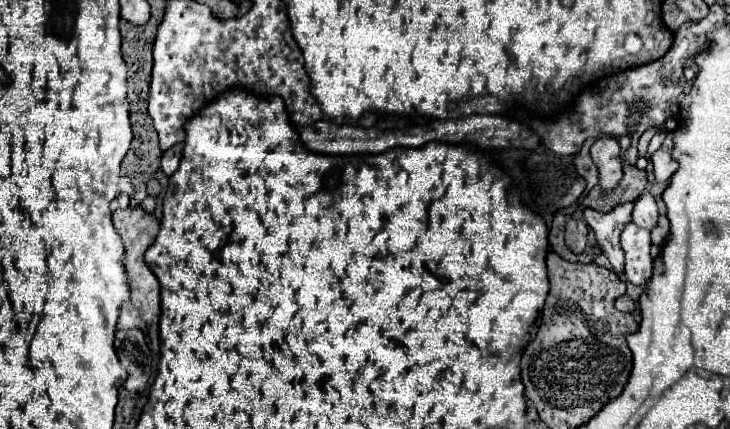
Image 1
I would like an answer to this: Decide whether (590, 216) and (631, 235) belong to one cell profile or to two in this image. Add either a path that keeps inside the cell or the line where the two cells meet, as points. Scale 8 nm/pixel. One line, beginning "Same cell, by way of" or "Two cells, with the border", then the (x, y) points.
Two cells, with the border (624, 262), (626, 260), (624, 250), (620, 246), (619, 235), (622, 233), (623, 227), (626, 227), (626, 224), (629, 224), (631, 221)

